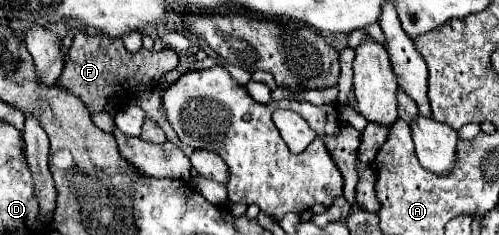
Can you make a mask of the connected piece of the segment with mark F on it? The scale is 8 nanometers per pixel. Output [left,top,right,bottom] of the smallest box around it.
[57,32,179,112]

